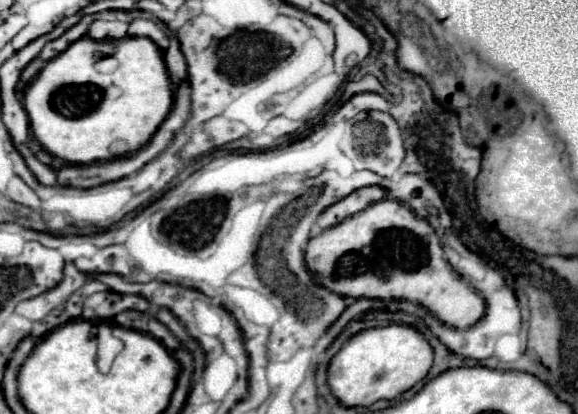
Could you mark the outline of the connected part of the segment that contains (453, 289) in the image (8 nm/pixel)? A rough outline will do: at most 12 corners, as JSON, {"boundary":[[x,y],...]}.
{"boundary":[[391,199],[313,237],[343,297],[405,299],[455,329],[485,301]]}

